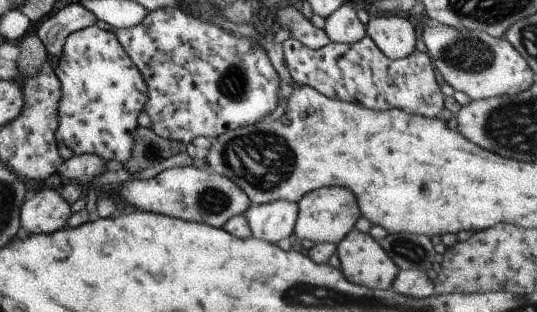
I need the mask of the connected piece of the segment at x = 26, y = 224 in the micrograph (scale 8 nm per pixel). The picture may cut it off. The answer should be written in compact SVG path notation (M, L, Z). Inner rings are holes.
M44 189L36 192L32 198L23 200L19 208L19 224L26 234L32 234L32 232L50 234L50 232L62 228L70 215L70 205L61 197L61 193L53 189Z

